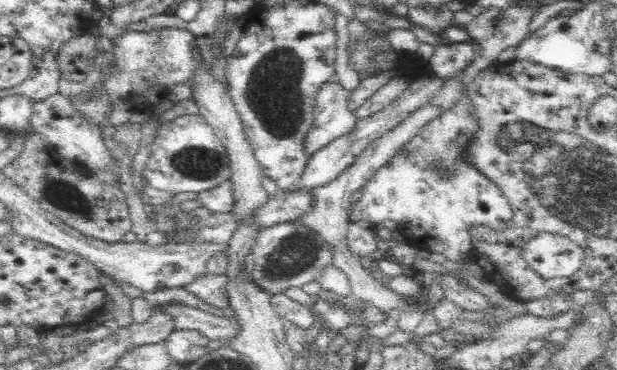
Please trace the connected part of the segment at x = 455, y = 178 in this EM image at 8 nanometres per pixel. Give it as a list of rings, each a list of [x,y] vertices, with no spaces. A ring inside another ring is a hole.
[[[465,91],[449,111],[441,113],[437,119],[421,127],[419,133],[409,143],[400,147],[398,152],[383,167],[377,169],[373,177],[361,187],[361,197],[352,205],[348,217],[350,221],[357,222],[364,219],[377,224],[385,219],[391,219],[397,223],[396,229],[403,239],[415,247],[441,253],[447,260],[456,261],[462,266],[475,262],[469,229],[485,226],[495,231],[503,231],[511,227],[512,209],[497,185],[463,158],[465,147],[472,141],[478,129],[476,117],[471,113],[473,113],[473,104],[469,102],[469,91]],[[439,165],[446,167],[448,171],[446,178],[437,172]]]

